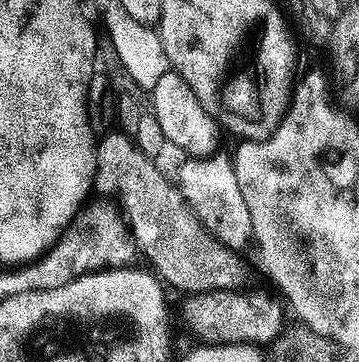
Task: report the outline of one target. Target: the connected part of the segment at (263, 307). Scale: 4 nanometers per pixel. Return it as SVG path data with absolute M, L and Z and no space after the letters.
M208 290L202 294L188 295L181 306L181 318L197 340L205 344L226 346L232 342L272 343L283 329L282 303L275 302L265 294L245 293L241 290Z

